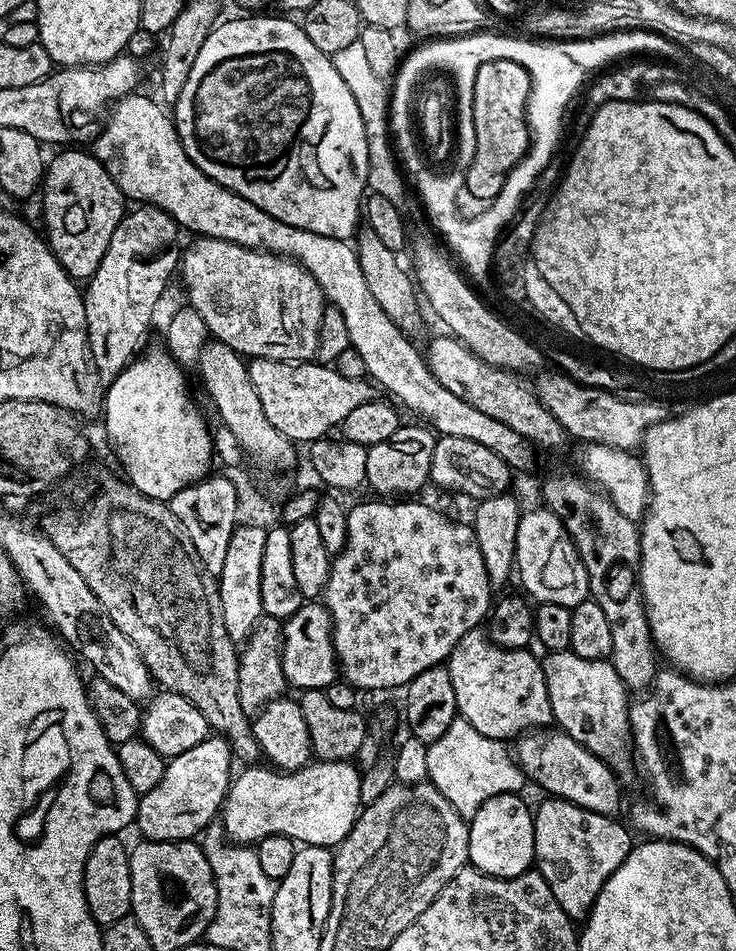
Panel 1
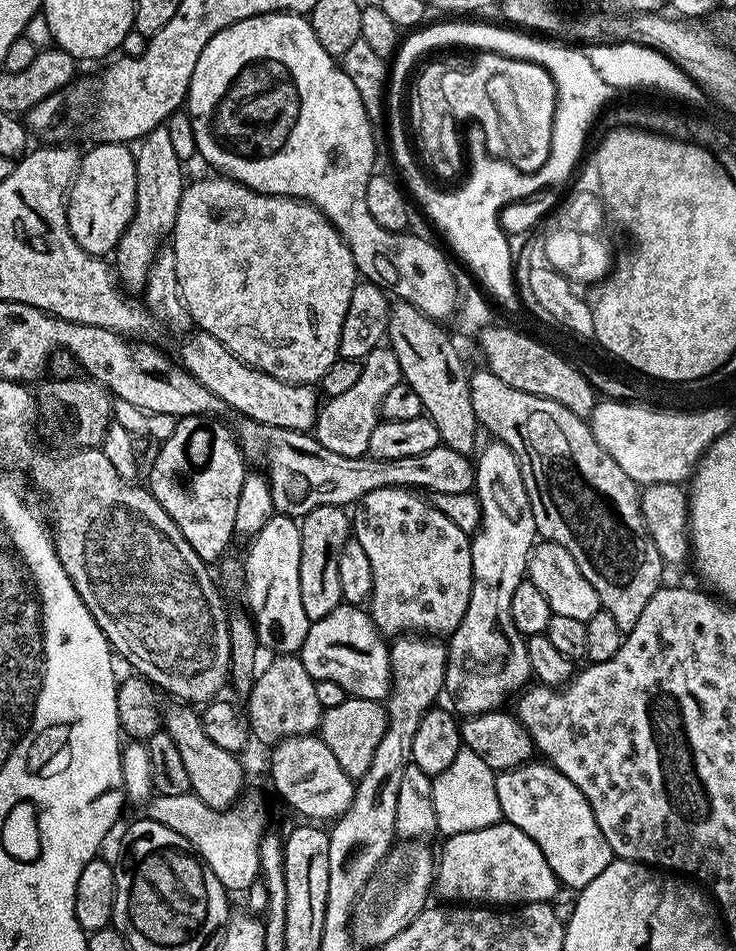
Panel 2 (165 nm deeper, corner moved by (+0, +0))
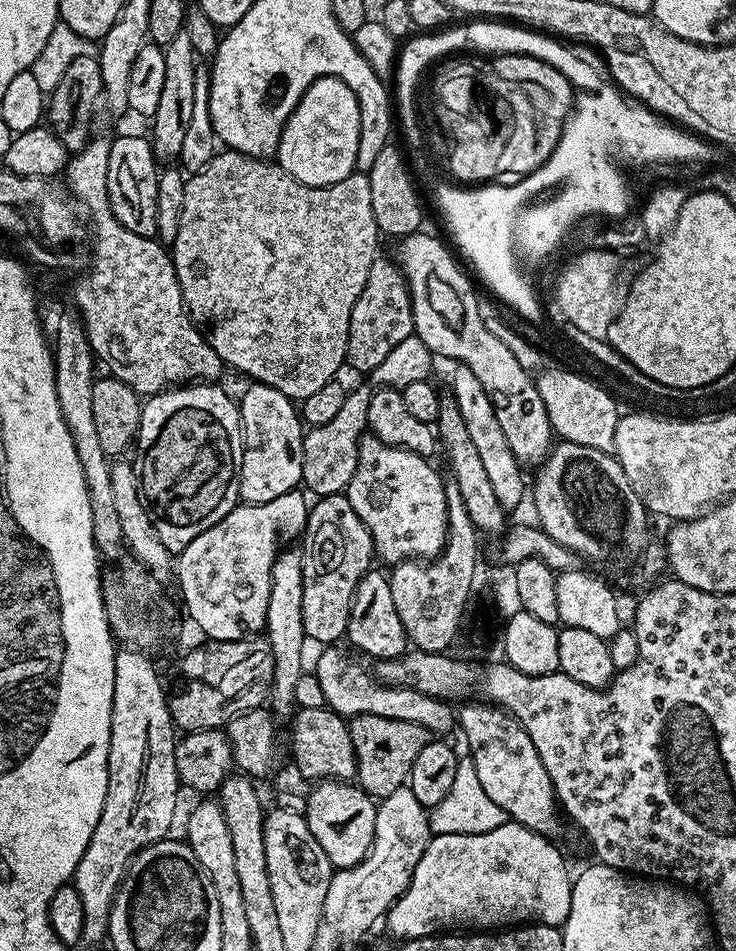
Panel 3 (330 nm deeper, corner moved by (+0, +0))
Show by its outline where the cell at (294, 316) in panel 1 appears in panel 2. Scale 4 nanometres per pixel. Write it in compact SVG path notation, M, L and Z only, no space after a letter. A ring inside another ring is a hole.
M208 174L205 180L196 180L187 185L182 194L182 202L178 202L178 218L172 227L170 247L176 255L176 269L180 279L182 298L192 315L192 323L199 331L209 332L222 346L229 348L239 360L252 368L262 370L274 378L287 384L315 385L334 366L340 355L340 335L342 334L342 318L346 318L346 310L350 307L350 294L354 294L354 286L358 283L356 263L346 242L340 237L336 227L324 217L312 204L304 200L295 200L289 196L267 196L247 188L237 180L229 180L227 176Z

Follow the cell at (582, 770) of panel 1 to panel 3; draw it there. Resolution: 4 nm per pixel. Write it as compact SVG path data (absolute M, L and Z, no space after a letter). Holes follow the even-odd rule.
M328 646L323 649L324 652L316 660L316 668L314 674L318 678L319 685L322 686L322 694L324 695L324 702L327 707L331 708L333 712L345 718L351 718L358 714L378 714L380 718L394 718L398 722L414 722L418 726L422 726L430 734L448 734L453 727L458 724L458 716L454 711L453 705L446 700L439 700L437 696L430 694L422 694L413 688L396 688L393 684L384 684L376 679L371 671L368 672L355 660L357 657L351 651L343 652L340 646Z

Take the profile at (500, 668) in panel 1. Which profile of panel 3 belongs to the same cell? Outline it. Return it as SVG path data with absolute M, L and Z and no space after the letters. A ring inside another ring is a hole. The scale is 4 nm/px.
M456 364L454 370L456 373L452 376L451 397L460 407L462 422L466 422L466 431L470 433L470 438L474 438L474 446L494 486L494 495L497 496L498 502L502 502L504 509L512 510L515 504L523 502L524 496L526 500L525 469L518 462L518 458L514 458L514 450L510 450L510 442L506 442L506 434L502 434L502 426L498 426L498 414L494 414L490 394L486 394L482 382L478 382L474 370L470 370L464 364Z

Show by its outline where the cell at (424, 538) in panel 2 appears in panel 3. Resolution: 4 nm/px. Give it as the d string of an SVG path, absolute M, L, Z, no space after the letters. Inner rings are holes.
M365 434L360 440L357 469L346 495L350 506L354 506L354 514L370 530L373 553L388 566L413 558L435 558L448 540L446 480L428 463L417 452L395 448L374 435Z

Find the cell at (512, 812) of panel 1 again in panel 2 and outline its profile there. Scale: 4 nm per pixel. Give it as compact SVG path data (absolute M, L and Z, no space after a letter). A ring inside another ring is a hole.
M507 822L491 824L482 830L470 830L466 834L454 834L447 837L443 841L445 844L438 848L438 859L436 861L436 882L434 885L435 895L441 896L444 902L475 902L480 906L519 906L521 904L547 904L555 901L556 888L558 889L558 881L554 870L550 870L550 866L546 862L546 858L542 854L542 850L538 850L538 846L526 834L522 834L522 830L518 830L518 826Z

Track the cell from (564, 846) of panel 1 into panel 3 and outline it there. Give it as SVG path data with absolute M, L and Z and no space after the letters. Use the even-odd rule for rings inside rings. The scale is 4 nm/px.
M468 702L459 709L458 724L464 727L464 736L468 739L470 759L474 762L474 770L478 770L478 782L482 782L482 790L486 790L486 798L490 802L502 806L505 817L515 823L526 826L535 832L552 834L556 828L556 812L558 816L558 801L552 785L550 774L546 774L546 766L542 766L542 758L538 758L538 750L534 742L530 742L530 734L522 730L522 726L509 712L497 708L487 702Z

